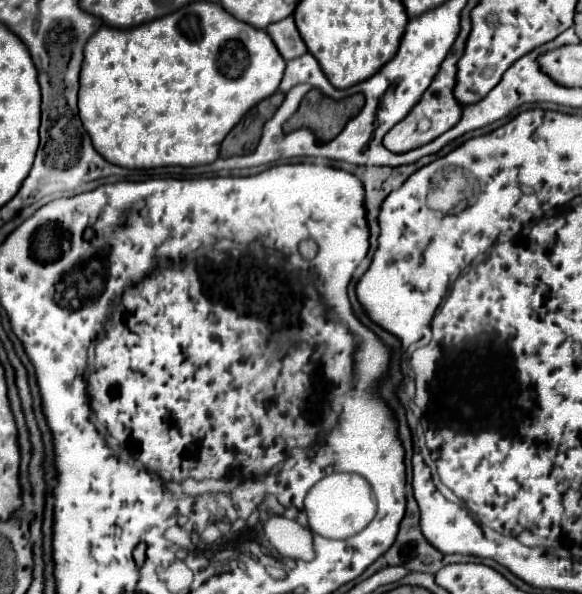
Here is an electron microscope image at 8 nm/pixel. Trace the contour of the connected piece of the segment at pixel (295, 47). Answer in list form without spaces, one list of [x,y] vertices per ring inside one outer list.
[[[286,17],[284,21],[278,21],[278,23],[272,23],[266,33],[272,37],[274,45],[278,47],[280,55],[286,59],[286,61],[292,61],[296,57],[300,57],[302,53],[306,53],[306,45],[294,25],[294,19],[292,17]]]

